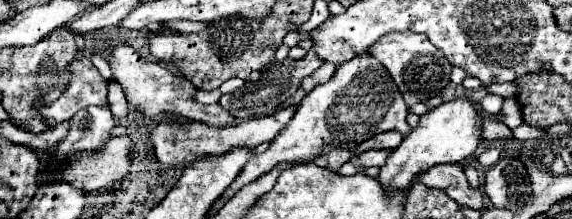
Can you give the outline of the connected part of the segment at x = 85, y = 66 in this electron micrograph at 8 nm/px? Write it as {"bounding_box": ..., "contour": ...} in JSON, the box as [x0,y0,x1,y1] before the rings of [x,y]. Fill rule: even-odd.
{"bounding_box":[40,57,108,129],"contour":[[[80,57],[76,59],[72,65],[70,65],[70,73],[72,73],[72,83],[70,83],[70,89],[64,91],[64,95],[60,95],[58,101],[54,101],[52,105],[48,107],[40,107],[40,113],[44,115],[46,119],[46,125],[50,129],[54,129],[58,123],[62,121],[68,121],[76,111],[84,109],[84,107],[90,107],[90,105],[108,105],[106,103],[106,87],[108,83],[100,77],[98,69],[94,67],[94,63],[88,59],[88,57]]]}

